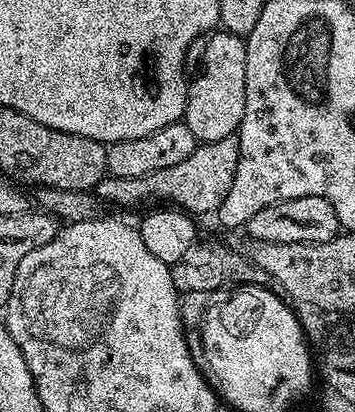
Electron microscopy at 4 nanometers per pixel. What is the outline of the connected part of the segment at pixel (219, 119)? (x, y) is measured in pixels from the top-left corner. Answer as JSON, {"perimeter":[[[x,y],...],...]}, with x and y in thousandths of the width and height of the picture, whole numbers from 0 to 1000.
{"perimeter":[[[634,75],[594,78],[577,100],[580,112],[569,119],[569,160],[549,187],[544,180],[524,221],[518,277],[530,318],[541,318],[561,347],[662,330],[687,289],[693,102],[662,80]]]}

